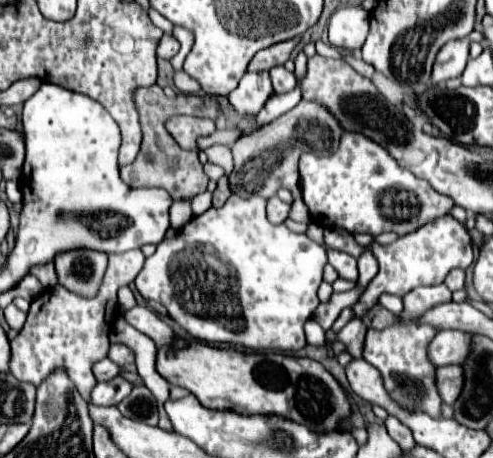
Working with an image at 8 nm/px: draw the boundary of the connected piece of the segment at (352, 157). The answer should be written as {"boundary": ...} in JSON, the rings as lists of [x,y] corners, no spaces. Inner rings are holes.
{"boundary":[[[344,132],[344,152],[332,156],[316,156],[306,152],[306,164],[300,172],[302,198],[310,210],[312,222],[322,228],[344,228],[348,232],[366,232],[378,236],[382,232],[408,234],[424,226],[424,222],[448,214],[454,206],[452,198],[438,194],[424,180],[418,180],[410,170],[402,168],[386,148],[360,132]],[[388,190],[406,190],[406,214],[390,214],[392,206],[382,204],[382,194]]]}

